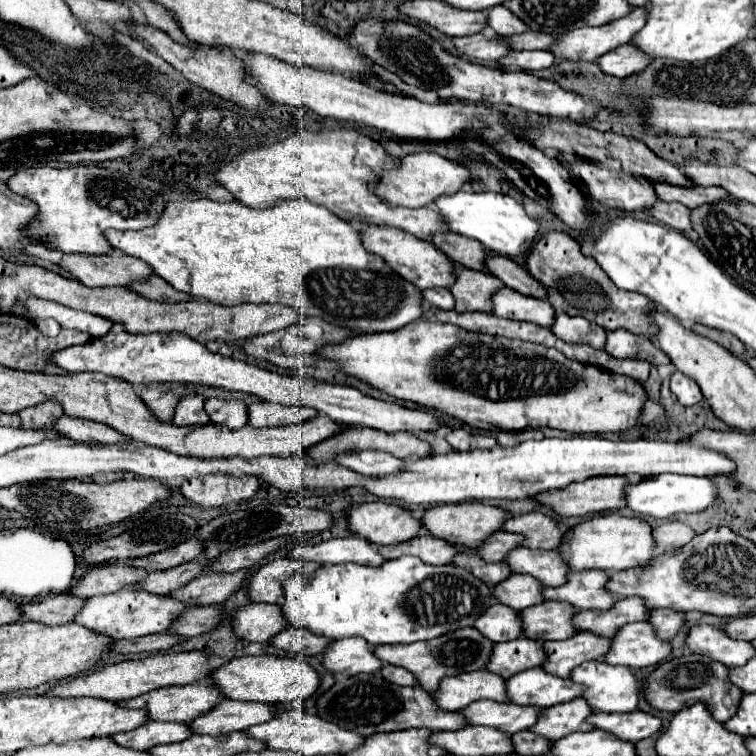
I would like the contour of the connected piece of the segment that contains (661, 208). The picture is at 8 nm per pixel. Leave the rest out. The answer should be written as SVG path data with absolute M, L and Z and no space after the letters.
M657 201L653 205L653 209L649 211L649 215L653 215L659 223L671 227L671 229L677 229L681 233L689 231L691 229L691 211L681 205L681 203L665 203L665 201Z

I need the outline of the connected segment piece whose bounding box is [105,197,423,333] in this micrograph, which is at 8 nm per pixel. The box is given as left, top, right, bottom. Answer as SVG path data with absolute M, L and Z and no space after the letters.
M195 199L195 201L171 201L167 203L161 219L157 225L153 227L147 227L147 229L141 229L141 231L115 231L115 229L109 229L105 231L109 243L131 255L131 257L137 257L137 259L143 259L145 263L149 263L153 267L153 271L163 277L167 283L171 283L177 291L185 291L189 295L193 295L195 299L201 299L201 301L211 301L211 303L217 303L217 305L241 305L241 303L281 303L281 305L289 305L293 307L295 311L299 311L303 317L321 317L325 319L327 323L337 323L339 327L349 327L349 331L361 331L361 333L379 333L379 331L395 331L395 329L401 329L405 327L407 323L411 321L417 321L423 311L421 311L421 305L423 305L423 293L409 281L405 281L401 275L397 275L393 269L389 269L389 265L379 257L379 255L373 255L369 251L365 251L363 243L361 243L361 237L359 237L359 231L345 219L333 215L329 209L321 207L321 205L315 205L315 203L309 203L307 199L291 199L291 201L279 201L275 207L269 207L269 209L253 209L253 207L247 207L239 201L231 201L231 203L221 203L221 201L213 201L213 199Z

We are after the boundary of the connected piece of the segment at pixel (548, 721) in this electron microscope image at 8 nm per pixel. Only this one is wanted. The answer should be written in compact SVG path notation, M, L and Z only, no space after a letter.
M577 697L569 703L545 709L545 715L541 715L541 723L535 723L531 731L549 741L557 741L575 731L591 731L593 727L589 727L587 723L589 713L591 709L587 701L583 697Z

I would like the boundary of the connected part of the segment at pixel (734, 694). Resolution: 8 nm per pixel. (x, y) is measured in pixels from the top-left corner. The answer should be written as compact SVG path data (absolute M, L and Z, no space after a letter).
M685 653L681 657L673 657L669 661L663 661L657 665L657 669L653 673L649 673L645 677L643 683L643 693L645 693L645 701L659 711L669 711L675 713L691 703L705 703L707 711L711 713L711 717L715 721L725 721L731 719L737 713L737 703L741 699L741 691L729 681L727 677L727 667L711 661L703 655L695 655L695 653Z

